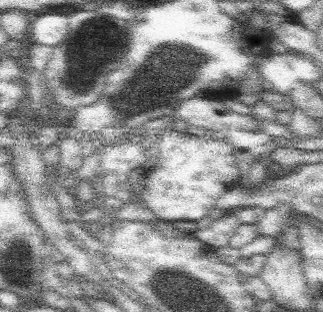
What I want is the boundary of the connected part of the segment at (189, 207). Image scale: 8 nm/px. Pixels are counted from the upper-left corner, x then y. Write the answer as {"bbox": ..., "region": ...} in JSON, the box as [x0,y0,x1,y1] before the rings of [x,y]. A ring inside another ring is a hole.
{"bbox":[139,132,240,221],"region":[[[165,132],[157,143],[159,158],[144,182],[139,198],[157,219],[198,221],[214,209],[214,202],[226,190],[239,183],[240,171],[232,145],[224,138],[207,138],[187,132]]]}

